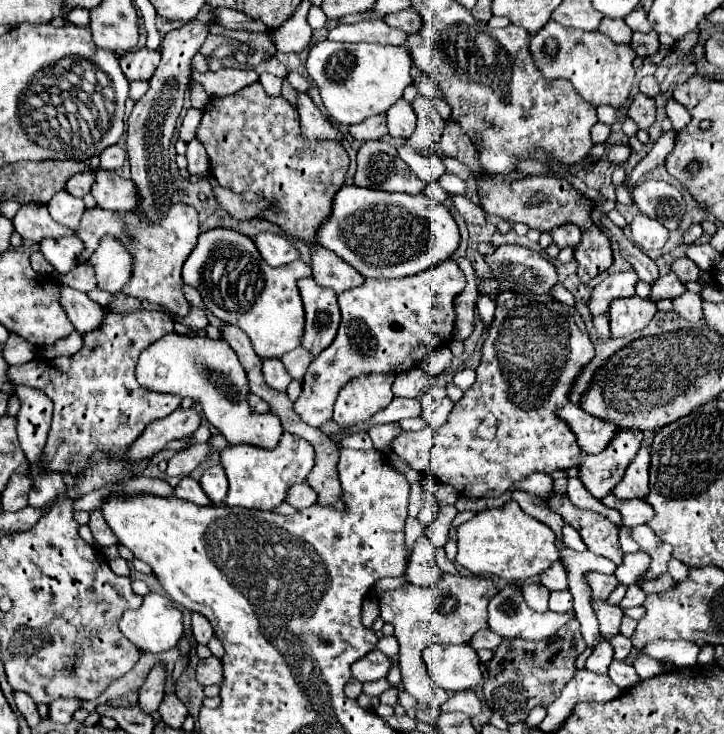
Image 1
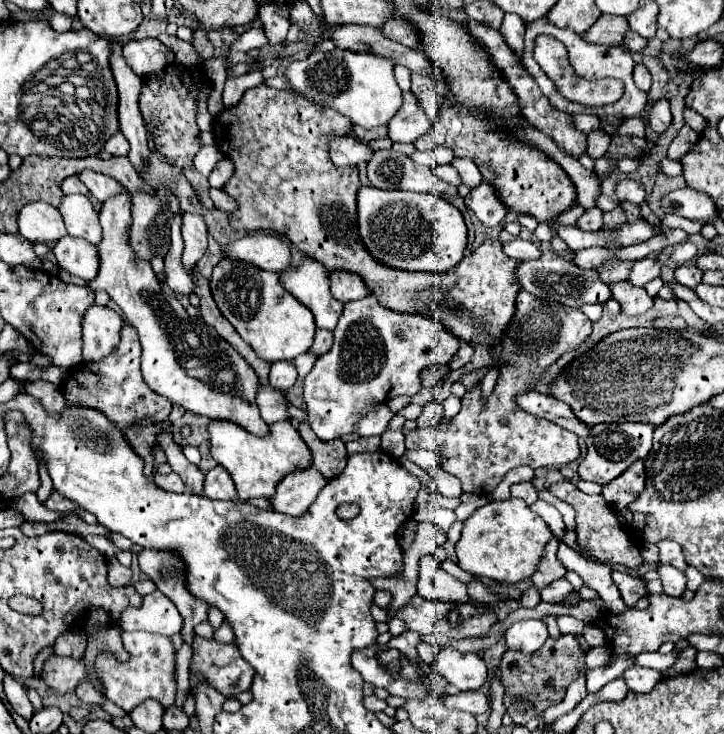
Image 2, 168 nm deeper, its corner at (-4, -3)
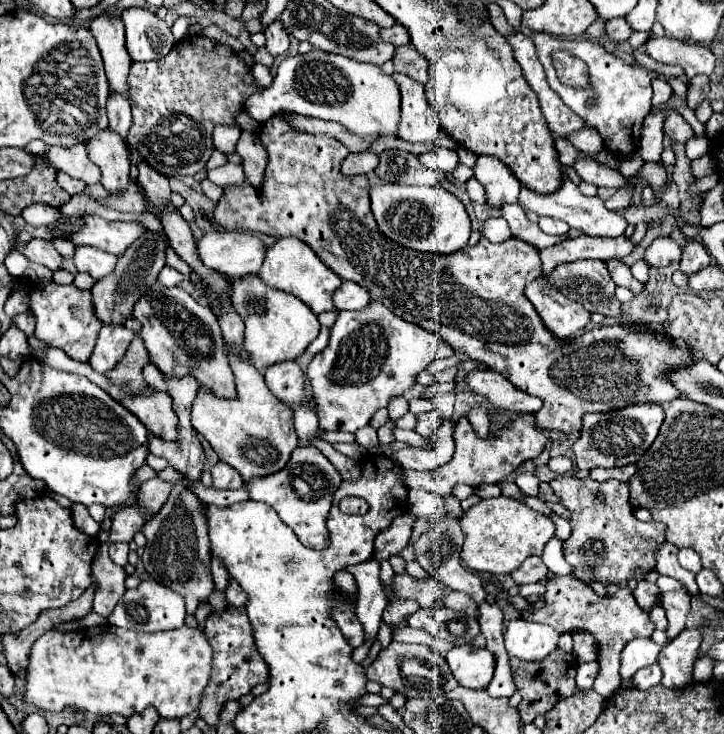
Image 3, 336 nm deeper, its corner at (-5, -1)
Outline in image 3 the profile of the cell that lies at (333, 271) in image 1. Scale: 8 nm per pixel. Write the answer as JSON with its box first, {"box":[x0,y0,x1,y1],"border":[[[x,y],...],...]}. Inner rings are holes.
{"box":[333,281,371,311],"border":[[[343,281],[341,287],[333,295],[333,301],[335,301],[337,311],[363,309],[371,301],[371,295],[363,287],[355,285],[353,281]]]}

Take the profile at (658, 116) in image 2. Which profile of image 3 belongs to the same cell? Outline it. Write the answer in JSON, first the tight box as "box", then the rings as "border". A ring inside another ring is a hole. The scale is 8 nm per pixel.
{"box":[663,109,693,141],"border":[[[675,109],[665,111],[663,129],[673,141],[689,141],[693,137],[693,129],[685,123],[685,119]]]}

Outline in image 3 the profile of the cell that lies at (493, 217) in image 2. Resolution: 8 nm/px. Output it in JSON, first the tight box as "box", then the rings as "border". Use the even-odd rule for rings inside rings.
{"box":[475,157,519,209],"border":[[[477,157],[475,177],[485,187],[485,203],[491,209],[519,201],[519,181],[515,181],[515,175],[501,161],[495,161],[495,157]]]}

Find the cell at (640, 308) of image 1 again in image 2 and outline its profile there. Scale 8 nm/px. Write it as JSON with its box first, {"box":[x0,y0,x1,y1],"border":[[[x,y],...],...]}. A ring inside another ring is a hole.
{"box":[610,281,654,315],"border":[[[618,281],[610,285],[612,297],[616,297],[622,305],[622,313],[626,315],[642,315],[646,313],[654,299],[644,291],[644,287],[634,287],[628,281]]]}

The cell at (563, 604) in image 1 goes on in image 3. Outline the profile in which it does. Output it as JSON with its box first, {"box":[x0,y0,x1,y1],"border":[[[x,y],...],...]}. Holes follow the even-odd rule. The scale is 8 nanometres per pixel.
{"box":[543,539,573,577],"border":[[[551,539],[547,545],[545,545],[545,551],[543,551],[543,563],[549,567],[549,571],[557,577],[565,577],[565,575],[573,575],[571,571],[571,565],[565,561],[563,557],[563,543],[559,539]]]}

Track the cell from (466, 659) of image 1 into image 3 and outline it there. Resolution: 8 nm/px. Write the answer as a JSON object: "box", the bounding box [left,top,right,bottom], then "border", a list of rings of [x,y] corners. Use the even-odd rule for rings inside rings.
{"box":[449,645,495,689],"border":[[[473,645],[453,647],[449,653],[449,667],[453,677],[461,687],[469,689],[485,689],[493,677],[495,659],[487,649],[477,649]]]}

